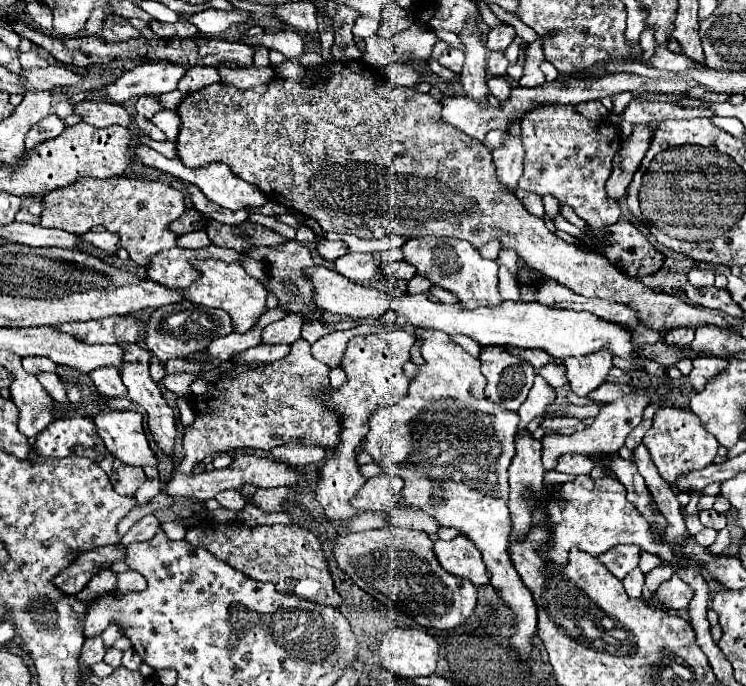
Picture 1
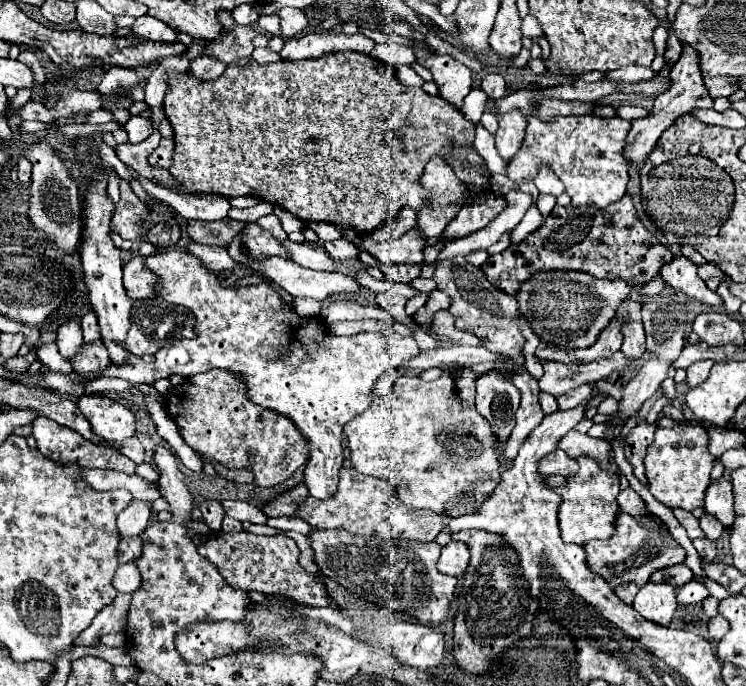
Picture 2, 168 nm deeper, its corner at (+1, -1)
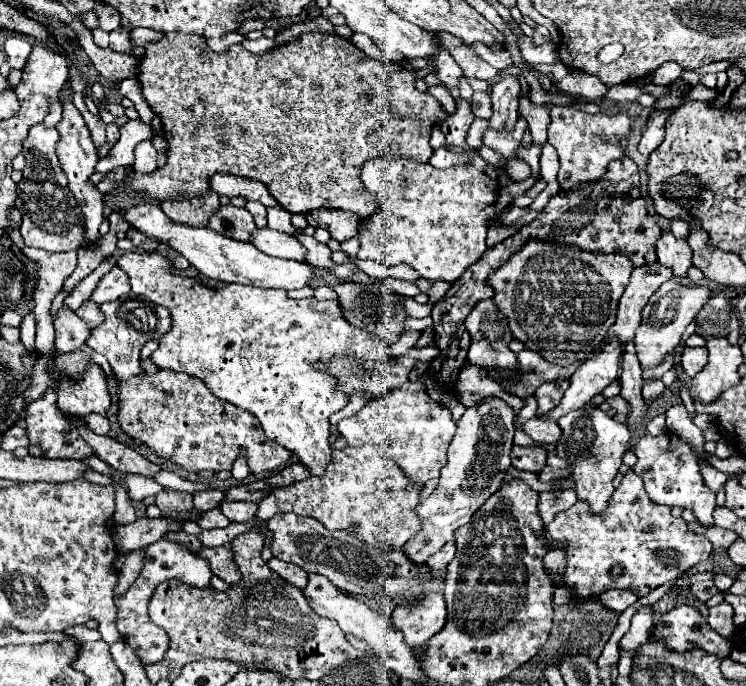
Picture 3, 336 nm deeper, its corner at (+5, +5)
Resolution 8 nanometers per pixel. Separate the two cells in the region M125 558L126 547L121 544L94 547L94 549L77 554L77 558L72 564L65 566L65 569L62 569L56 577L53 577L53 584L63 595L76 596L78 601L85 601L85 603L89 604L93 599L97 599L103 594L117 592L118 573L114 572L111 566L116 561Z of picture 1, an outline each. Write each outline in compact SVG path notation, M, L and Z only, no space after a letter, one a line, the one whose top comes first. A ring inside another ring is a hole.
M121 544L94 547L77 554L72 564L53 577L53 584L63 595L76 596L96 573L111 568L113 563L125 558L126 547Z
M112 568L102 569L102 572L96 573L88 581L82 592L76 594L76 598L78 601L85 601L85 603L89 604L93 599L97 599L103 594L117 592L119 581L117 574Z

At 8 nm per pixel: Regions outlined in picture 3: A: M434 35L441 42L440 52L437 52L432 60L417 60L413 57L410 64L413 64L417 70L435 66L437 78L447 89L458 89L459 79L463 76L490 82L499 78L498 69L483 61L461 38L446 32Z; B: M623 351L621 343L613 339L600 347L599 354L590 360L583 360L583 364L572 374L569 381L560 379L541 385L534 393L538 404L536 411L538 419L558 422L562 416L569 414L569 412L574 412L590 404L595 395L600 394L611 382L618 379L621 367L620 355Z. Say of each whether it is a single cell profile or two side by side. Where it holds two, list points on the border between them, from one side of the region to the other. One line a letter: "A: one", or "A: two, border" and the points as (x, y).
A: two, border (441, 47), (444, 47), (452, 55), (464, 75)
B: two, border (568, 381), (560, 402), (547, 413), (541, 414), (538, 417)

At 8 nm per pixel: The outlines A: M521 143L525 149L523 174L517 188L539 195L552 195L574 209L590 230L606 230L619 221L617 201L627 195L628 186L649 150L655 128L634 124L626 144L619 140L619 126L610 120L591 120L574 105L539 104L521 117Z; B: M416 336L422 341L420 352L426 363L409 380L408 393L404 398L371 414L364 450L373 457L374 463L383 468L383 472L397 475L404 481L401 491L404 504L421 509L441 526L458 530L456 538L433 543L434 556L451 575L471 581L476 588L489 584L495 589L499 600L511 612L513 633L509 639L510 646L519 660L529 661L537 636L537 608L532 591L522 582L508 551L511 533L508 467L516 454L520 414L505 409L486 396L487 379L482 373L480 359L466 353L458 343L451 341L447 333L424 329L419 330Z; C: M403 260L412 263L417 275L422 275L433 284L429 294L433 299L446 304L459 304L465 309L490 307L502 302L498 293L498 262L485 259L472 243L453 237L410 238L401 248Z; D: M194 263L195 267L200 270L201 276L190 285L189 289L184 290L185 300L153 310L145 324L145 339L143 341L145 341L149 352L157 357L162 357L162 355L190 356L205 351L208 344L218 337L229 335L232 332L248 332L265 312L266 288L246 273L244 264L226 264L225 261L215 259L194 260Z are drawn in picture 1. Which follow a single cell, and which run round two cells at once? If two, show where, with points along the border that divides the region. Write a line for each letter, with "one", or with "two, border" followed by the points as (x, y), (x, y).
A: two, border (621, 144), (613, 156), (612, 169), (604, 184), (606, 195), (616, 202)
B: two, border (459, 534), (463, 534), (479, 550), (486, 571), (489, 574), (489, 583)
C: two, border (433, 286), (436, 285), (449, 290), (458, 299), (459, 303)
D: two, border (185, 300), (222, 308), (229, 315), (234, 331)

